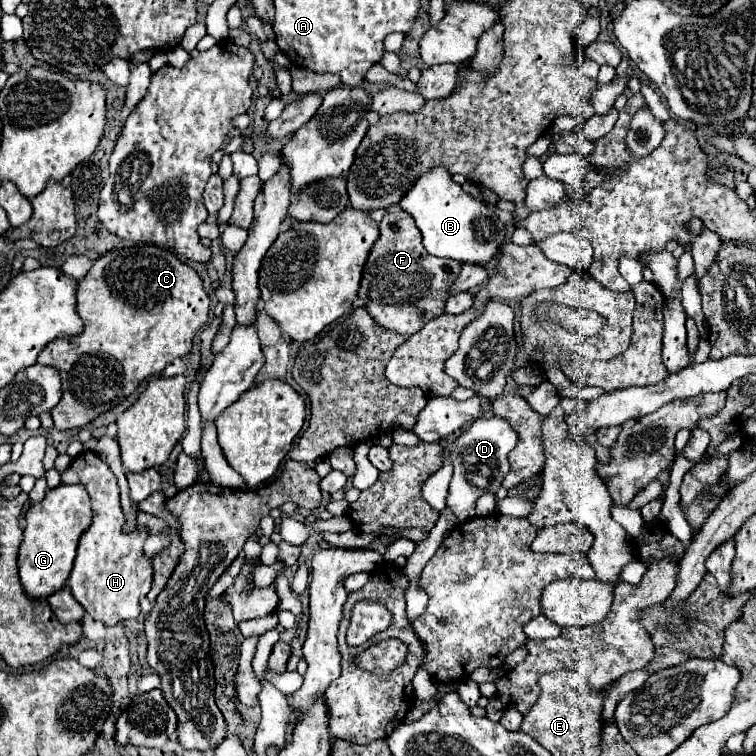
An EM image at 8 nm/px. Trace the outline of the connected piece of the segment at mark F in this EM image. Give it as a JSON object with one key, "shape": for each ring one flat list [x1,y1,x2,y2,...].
{"shape":[[392,206,384,220,380,222,380,236,374,242,374,248,370,250,364,270,362,270,362,282,360,282,360,298,364,300,366,310,370,316,382,324,384,328,402,332,402,334,414,334,418,332,428,320,436,318,438,314,444,312,444,302,446,302,446,288,450,288,450,282,456,280,460,266,456,260,446,260,446,258,436,258,430,256,422,248,422,236,418,232,418,226,414,224,414,218,406,214,402,208]]}

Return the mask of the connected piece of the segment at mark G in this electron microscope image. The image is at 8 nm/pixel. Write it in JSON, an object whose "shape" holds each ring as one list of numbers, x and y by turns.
{"shape":[[56,486,46,492,46,498,34,506,24,516,24,540,18,550,18,574,22,588,28,598,40,600,62,590,72,572,72,562,76,558,78,538,90,526,92,510,88,492,82,486]]}

